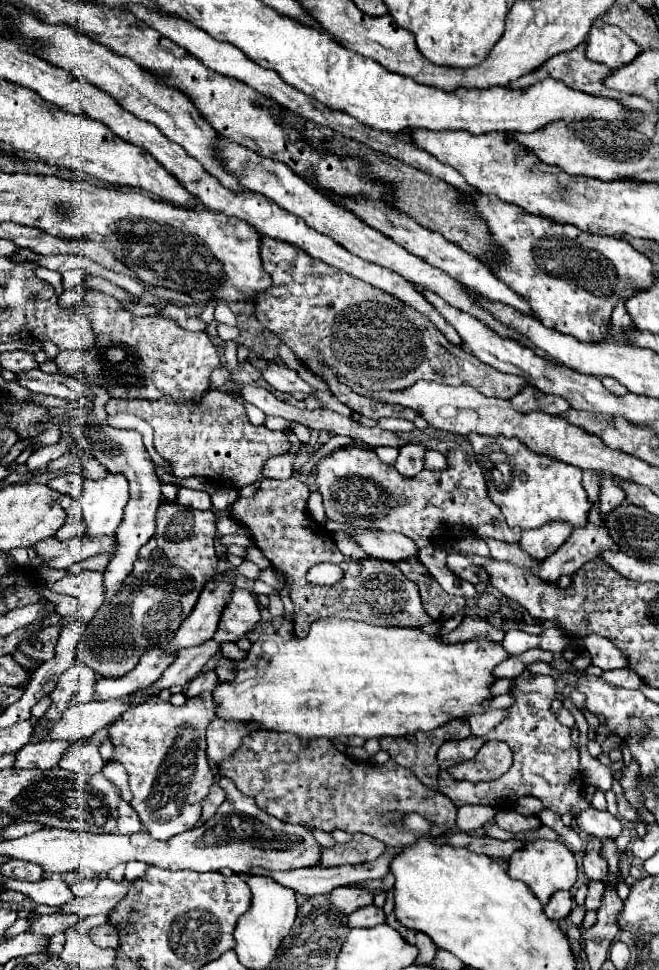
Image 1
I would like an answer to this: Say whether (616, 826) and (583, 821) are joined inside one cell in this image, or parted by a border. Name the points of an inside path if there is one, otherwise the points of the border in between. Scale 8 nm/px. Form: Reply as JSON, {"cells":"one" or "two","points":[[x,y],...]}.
{"cells":"one","points":[[599,827]]}

